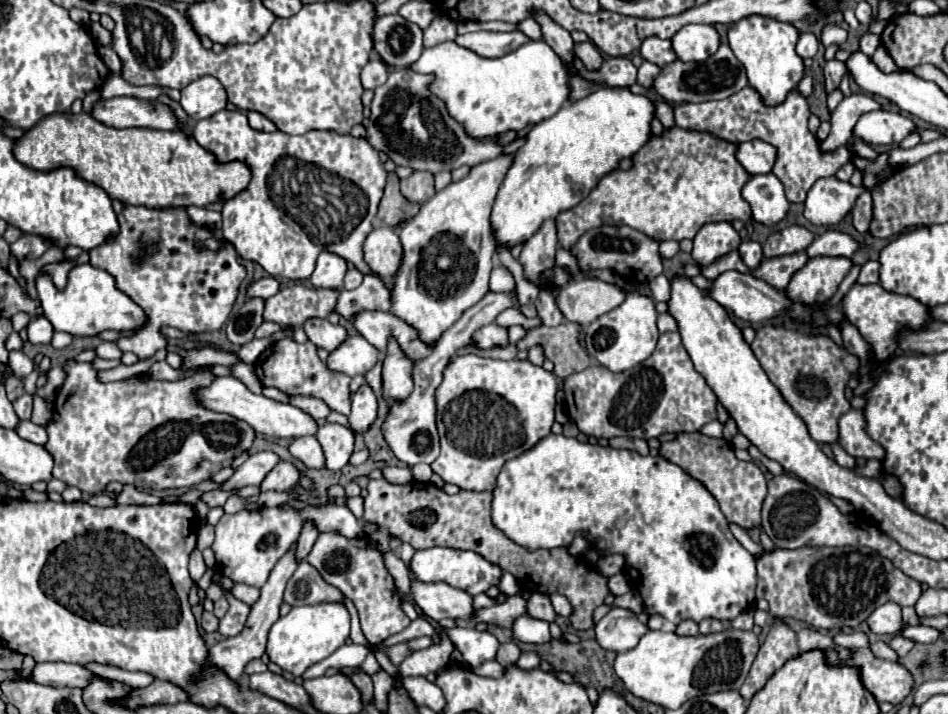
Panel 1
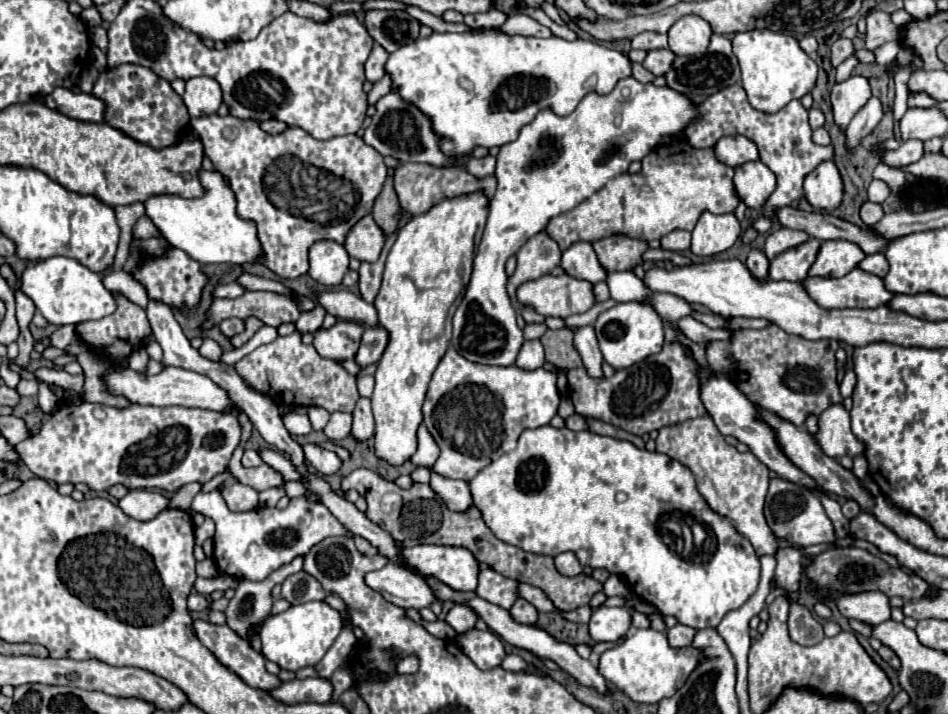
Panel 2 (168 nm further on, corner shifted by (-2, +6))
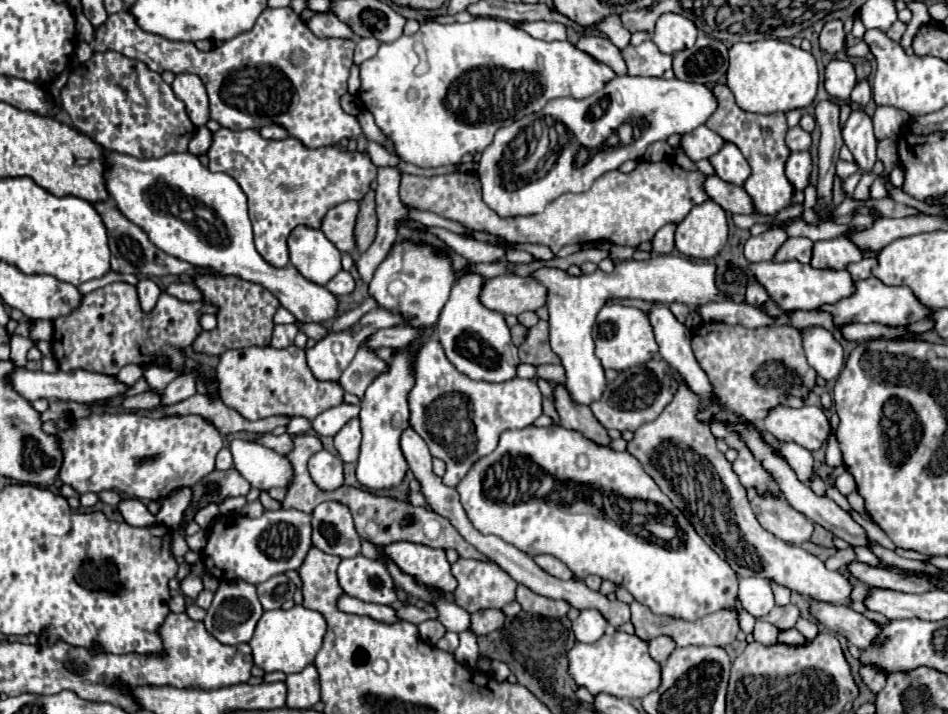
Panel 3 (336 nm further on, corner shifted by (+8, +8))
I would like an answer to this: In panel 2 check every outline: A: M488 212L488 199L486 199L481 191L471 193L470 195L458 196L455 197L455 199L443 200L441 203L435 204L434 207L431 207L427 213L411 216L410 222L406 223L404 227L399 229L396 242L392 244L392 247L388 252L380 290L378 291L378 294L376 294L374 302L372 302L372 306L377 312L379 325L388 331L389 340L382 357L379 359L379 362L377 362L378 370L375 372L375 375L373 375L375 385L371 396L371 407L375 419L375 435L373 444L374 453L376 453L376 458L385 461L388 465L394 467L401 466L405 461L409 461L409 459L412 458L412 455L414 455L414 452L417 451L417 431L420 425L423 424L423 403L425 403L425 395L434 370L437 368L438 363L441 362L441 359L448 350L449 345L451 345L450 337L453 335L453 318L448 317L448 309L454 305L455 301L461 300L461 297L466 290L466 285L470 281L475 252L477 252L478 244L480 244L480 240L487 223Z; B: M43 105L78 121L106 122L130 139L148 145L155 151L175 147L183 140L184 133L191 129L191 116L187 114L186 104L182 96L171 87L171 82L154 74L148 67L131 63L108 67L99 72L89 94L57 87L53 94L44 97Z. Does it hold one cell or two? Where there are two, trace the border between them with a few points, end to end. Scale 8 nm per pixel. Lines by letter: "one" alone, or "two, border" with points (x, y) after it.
A: one
B: two, border (89, 93), (104, 102), (103, 121)

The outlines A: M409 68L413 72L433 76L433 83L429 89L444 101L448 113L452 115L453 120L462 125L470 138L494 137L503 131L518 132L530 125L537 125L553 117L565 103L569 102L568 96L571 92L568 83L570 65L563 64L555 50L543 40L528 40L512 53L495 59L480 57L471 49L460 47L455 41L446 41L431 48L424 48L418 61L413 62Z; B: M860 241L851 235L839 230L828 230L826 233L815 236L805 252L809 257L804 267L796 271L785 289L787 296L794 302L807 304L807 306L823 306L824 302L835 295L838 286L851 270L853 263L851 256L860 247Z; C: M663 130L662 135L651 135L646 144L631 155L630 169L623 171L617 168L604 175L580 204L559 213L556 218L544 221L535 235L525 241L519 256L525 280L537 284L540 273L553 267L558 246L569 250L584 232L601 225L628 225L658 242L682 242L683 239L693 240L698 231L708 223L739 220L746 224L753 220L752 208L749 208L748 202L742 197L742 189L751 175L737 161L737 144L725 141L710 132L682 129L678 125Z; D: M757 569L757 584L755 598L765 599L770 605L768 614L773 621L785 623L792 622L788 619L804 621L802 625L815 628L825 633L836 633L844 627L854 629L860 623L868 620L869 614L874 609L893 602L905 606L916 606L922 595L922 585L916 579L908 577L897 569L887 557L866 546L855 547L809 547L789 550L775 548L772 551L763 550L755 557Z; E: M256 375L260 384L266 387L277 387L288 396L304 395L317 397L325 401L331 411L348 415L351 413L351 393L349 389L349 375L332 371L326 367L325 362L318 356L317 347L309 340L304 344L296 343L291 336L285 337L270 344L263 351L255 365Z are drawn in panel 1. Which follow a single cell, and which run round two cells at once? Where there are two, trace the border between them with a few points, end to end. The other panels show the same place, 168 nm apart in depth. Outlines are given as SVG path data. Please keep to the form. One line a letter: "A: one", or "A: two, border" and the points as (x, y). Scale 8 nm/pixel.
A: one
B: two, border (809, 258), (821, 255), (850, 258)
C: two, border (555, 218), (556, 236), (559, 245)
D: one
E: one

